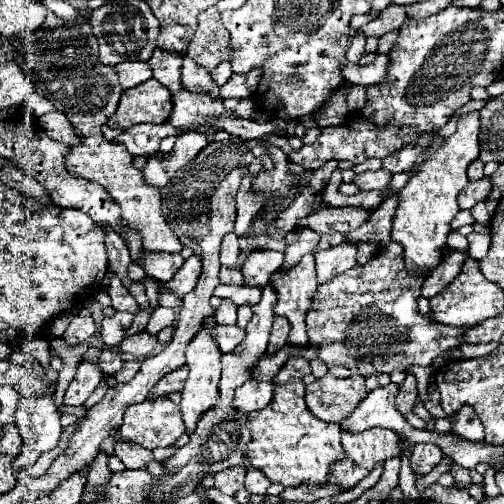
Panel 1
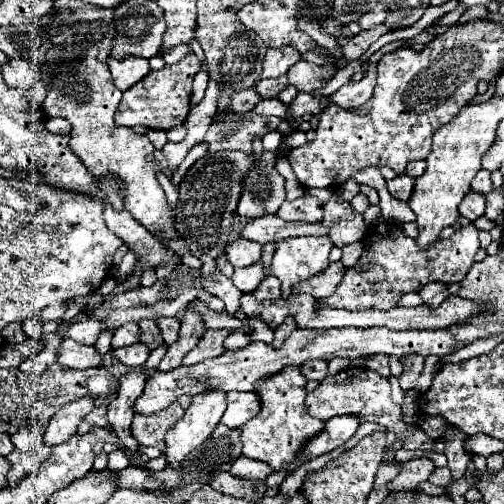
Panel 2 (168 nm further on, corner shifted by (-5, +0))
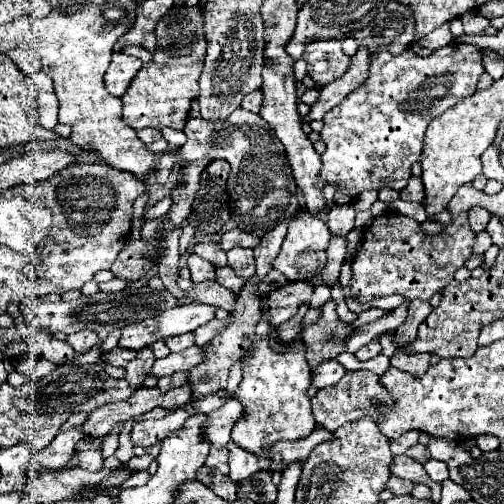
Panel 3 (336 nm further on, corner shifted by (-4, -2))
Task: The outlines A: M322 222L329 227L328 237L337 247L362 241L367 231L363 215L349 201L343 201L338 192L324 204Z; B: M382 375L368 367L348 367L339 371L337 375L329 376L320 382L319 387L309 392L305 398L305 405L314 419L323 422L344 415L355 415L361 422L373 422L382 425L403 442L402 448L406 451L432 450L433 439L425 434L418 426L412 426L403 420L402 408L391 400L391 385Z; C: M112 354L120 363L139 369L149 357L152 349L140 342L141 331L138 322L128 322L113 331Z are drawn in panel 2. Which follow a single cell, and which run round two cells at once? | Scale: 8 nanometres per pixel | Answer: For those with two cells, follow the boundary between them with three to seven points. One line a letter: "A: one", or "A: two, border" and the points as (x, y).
A: one
B: one
C: two, border (139, 342), (120, 346), (112, 350)

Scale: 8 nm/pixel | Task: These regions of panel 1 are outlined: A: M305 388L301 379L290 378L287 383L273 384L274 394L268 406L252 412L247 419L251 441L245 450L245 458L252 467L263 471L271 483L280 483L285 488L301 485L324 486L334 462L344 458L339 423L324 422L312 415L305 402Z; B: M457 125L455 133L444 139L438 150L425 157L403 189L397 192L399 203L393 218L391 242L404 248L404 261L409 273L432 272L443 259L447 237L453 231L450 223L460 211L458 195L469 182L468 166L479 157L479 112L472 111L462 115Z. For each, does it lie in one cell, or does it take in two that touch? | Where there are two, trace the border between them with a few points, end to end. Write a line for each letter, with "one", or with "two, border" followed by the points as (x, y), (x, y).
A: one
B: one

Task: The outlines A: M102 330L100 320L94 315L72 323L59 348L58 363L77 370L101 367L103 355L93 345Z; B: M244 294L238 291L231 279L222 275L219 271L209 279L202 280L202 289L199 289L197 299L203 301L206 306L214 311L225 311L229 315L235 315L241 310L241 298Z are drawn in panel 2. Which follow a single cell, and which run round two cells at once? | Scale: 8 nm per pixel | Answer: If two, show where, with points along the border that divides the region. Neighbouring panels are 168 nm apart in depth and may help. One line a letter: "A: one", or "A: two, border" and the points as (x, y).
A: two, border (65, 337), (72, 338), (80, 344), (92, 346)
B: two, border (202, 288), (215, 295), (223, 303), (224, 309)

